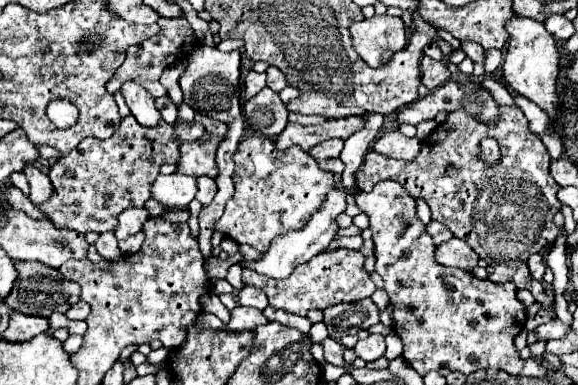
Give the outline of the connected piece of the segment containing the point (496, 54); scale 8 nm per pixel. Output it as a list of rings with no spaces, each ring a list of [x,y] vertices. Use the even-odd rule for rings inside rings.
[[[486,49],[486,73],[494,73],[496,67],[500,65],[502,59],[502,51],[500,49]]]

